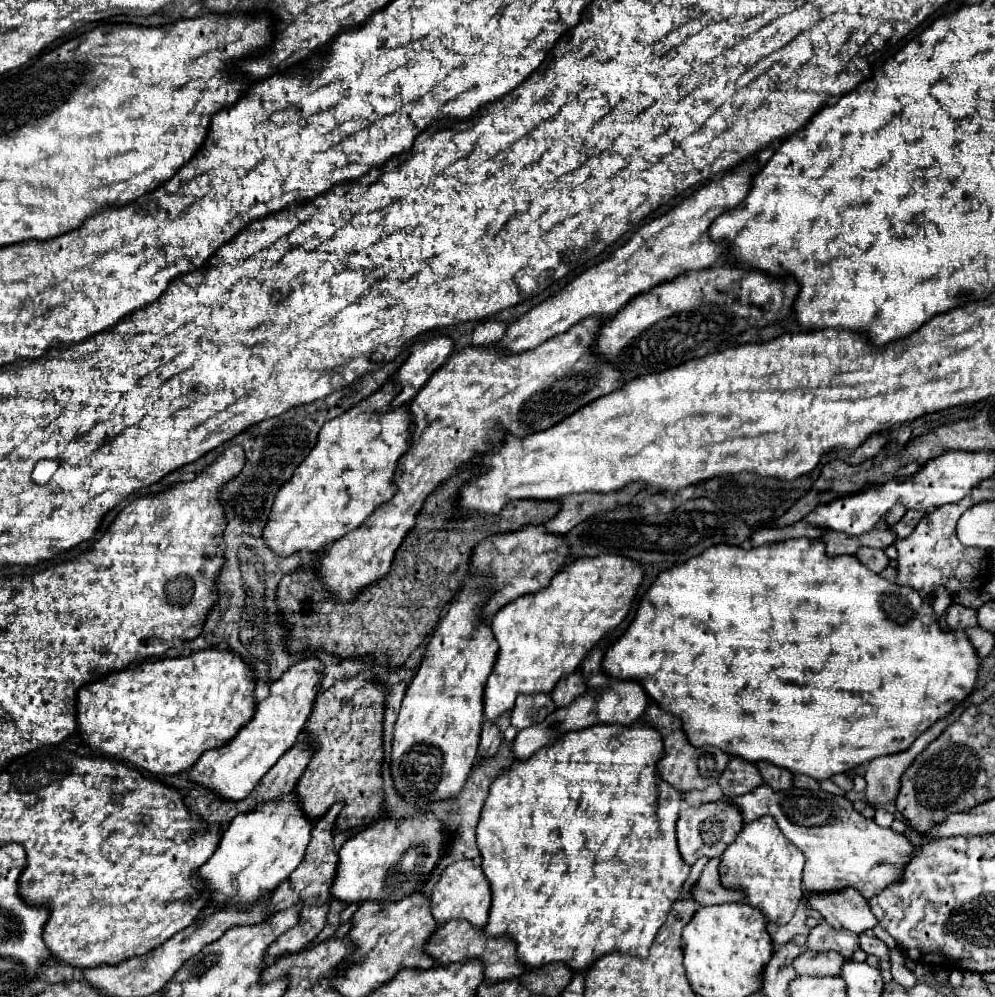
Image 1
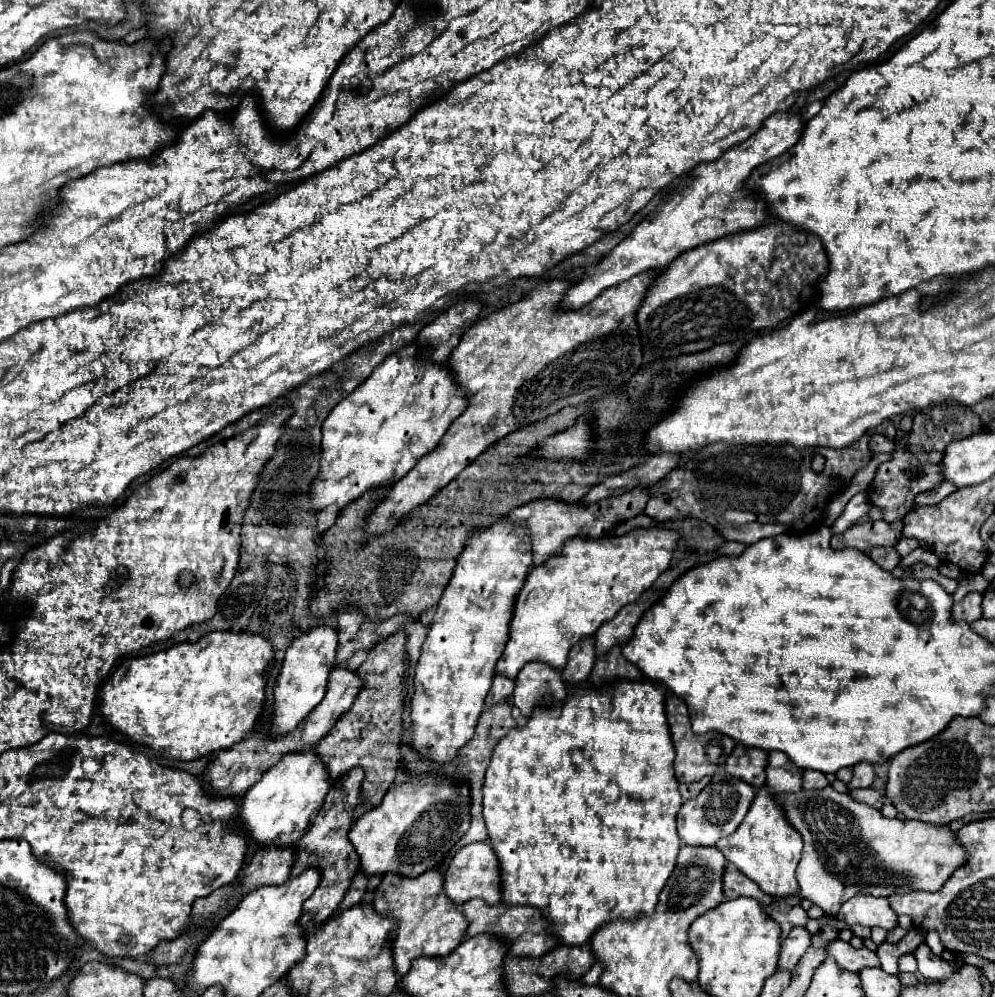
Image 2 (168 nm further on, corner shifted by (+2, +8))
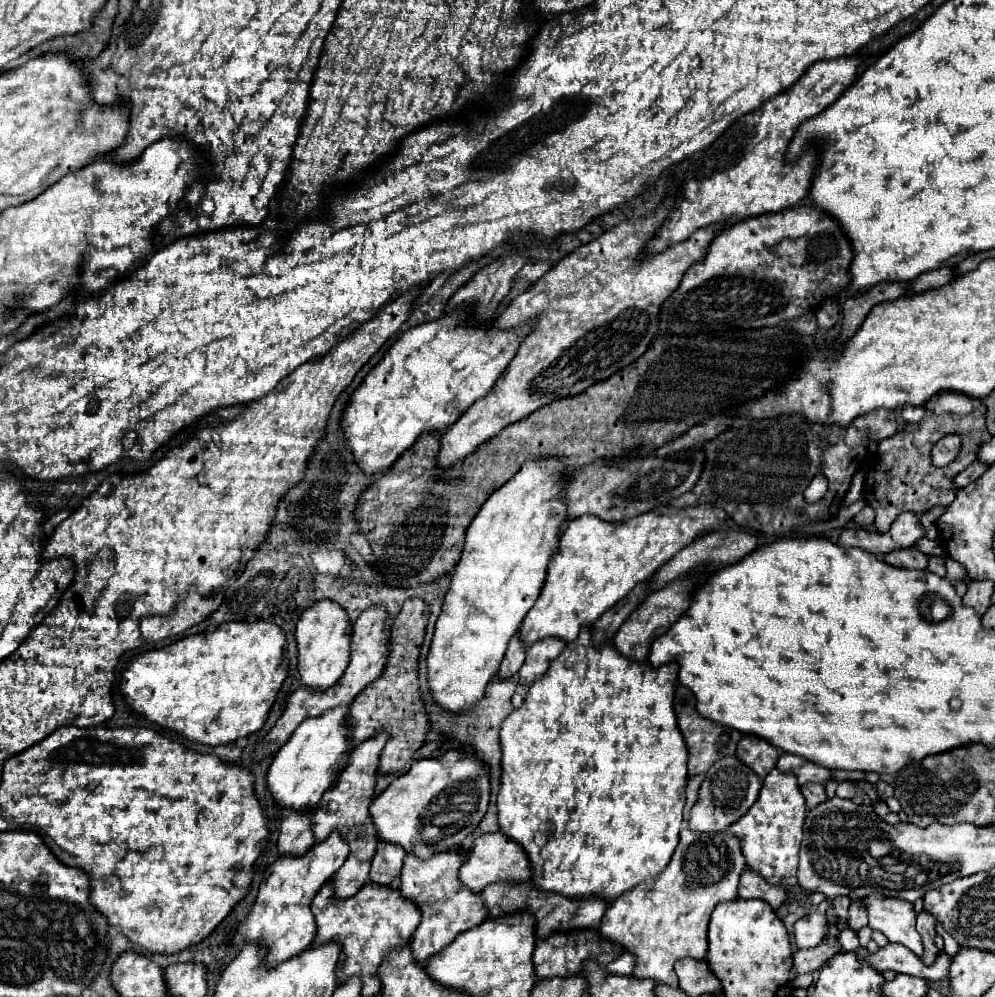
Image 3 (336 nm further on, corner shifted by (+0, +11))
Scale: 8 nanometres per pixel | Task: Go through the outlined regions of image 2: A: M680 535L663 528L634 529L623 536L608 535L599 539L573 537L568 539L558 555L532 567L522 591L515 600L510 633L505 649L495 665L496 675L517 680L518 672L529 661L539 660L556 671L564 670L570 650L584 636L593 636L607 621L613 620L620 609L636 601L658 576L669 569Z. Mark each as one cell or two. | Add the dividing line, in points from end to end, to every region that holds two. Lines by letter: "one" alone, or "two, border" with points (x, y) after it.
A: one

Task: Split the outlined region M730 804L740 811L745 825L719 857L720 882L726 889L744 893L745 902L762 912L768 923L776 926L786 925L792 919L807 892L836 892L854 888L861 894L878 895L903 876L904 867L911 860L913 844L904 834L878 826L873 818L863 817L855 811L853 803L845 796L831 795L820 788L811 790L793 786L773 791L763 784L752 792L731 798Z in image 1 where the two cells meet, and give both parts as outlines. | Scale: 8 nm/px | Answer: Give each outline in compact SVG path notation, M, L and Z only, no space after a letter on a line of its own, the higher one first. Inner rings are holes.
M759 785L752 792L730 799L745 824L762 816L770 816L779 825L781 833L804 854L802 886L805 892L836 892L844 888L857 889L859 893L880 893L882 889L903 876L904 867L911 860L913 844L904 834L895 833L891 828L878 826L873 818L866 818L855 811L853 803L845 796L831 795L822 789L792 788L773 791L768 785Z
M762 816L743 825L735 841L728 845L719 859L718 871L723 887L744 893L745 902L762 912L768 923L786 925L799 902L804 901L804 854L784 837L773 817Z

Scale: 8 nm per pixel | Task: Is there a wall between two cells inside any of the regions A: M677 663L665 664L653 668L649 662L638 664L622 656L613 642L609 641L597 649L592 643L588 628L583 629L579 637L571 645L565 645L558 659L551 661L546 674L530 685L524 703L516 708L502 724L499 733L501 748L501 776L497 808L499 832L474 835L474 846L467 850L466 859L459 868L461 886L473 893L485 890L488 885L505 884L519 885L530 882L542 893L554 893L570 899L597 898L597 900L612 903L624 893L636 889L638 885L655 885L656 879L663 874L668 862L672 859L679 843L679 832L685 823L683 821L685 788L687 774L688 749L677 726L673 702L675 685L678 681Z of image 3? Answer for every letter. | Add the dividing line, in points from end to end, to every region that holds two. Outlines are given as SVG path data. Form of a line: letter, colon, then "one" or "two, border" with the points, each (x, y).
A: two, border (498, 832), (513, 840), (524, 853), (528, 860), (529, 881)

